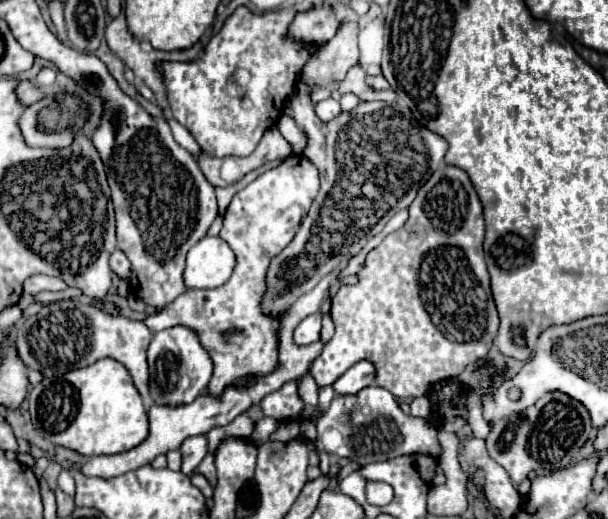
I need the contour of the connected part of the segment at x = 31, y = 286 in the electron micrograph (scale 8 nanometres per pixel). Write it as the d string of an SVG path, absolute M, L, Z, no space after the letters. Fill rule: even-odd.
M32 275L30 279L24 281L24 291L32 295L40 291L60 291L60 289L66 289L66 283L50 275Z

